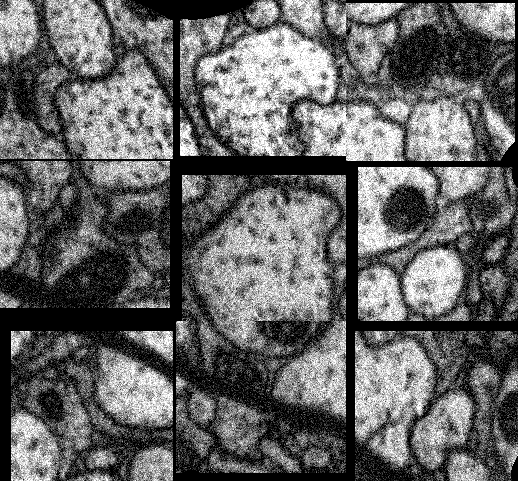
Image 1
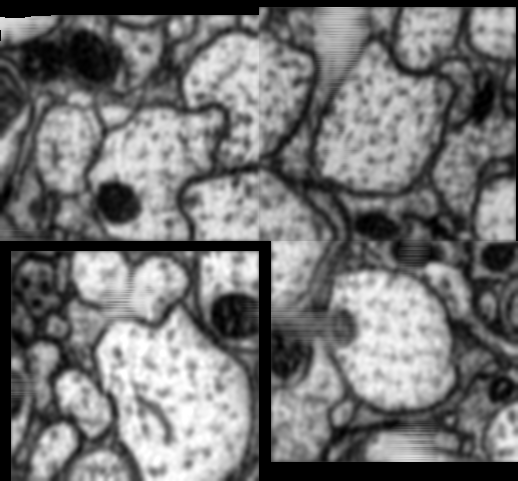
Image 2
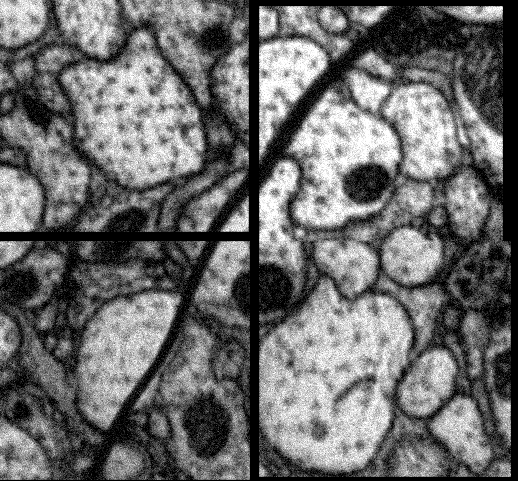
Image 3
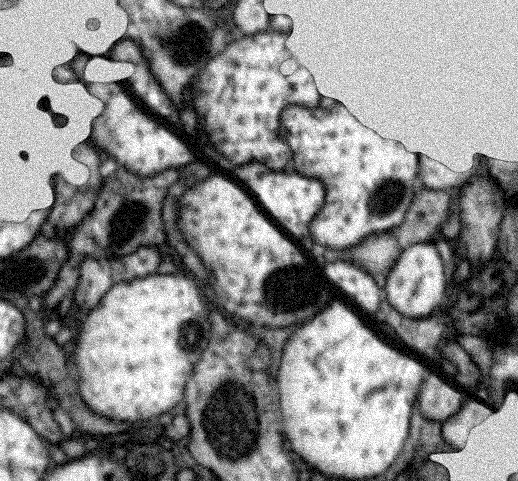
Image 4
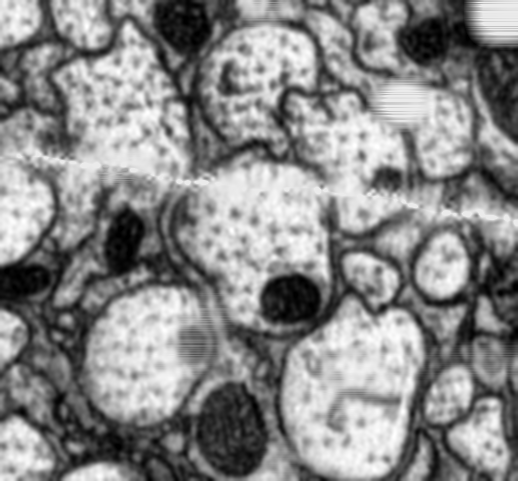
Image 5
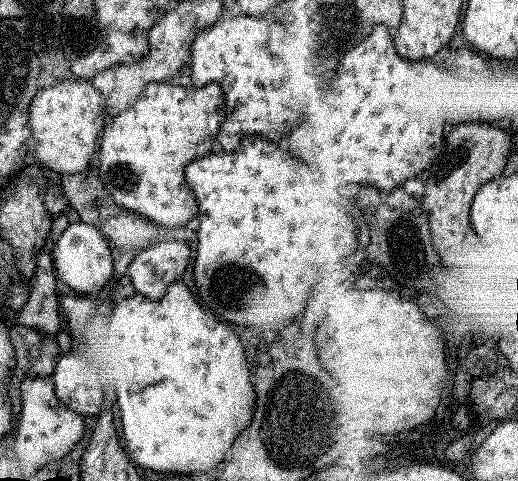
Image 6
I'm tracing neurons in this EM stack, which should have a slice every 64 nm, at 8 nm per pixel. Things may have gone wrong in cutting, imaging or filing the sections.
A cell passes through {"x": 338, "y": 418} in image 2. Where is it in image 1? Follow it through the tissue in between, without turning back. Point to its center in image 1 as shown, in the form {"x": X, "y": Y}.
{"x": 202, "y": 409}

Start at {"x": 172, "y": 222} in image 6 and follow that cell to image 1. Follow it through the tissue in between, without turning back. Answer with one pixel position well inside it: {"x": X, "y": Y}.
{"x": 388, "y": 196}

